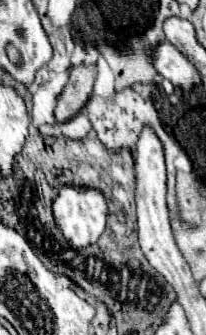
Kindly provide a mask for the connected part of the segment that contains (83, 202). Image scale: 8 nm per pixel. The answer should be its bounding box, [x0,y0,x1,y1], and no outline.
[53,185,107,247]

